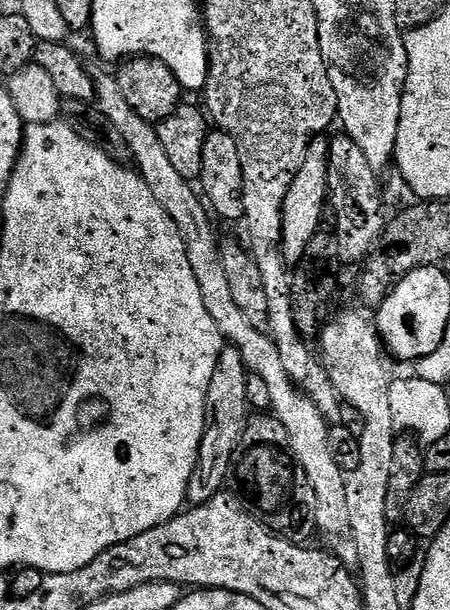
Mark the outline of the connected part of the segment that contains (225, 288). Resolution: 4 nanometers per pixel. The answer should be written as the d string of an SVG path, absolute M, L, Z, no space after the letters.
M97 71L95 77L94 103L102 110L102 114L106 114L106 118L110 118L110 122L114 122L114 127L121 132L122 138L126 138L131 163L146 182L146 186L150 186L154 198L158 198L158 206L162 206L162 210L166 210L166 214L174 218L174 226L178 226L186 242L186 258L190 258L190 266L194 269L194 279L202 289L202 302L206 302L206 310L210 313L210 318L214 318L214 326L218 326L225 341L236 348L238 354L242 354L245 369L251 375L262 378L262 382L266 382L266 387L270 390L271 415L275 416L278 422L282 422L282 426L286 426L288 451L300 463L302 470L306 470L306 478L310 478L310 486L314 490L316 526L319 535L340 540L336 548L334 547L334 554L349 570L358 569L358 550L355 549L355 542L349 538L352 532L350 513L346 510L348 477L343 470L338 468L334 454L331 452L328 437L329 421L324 421L319 406L306 393L296 389L299 387L282 367L282 354L278 354L278 346L272 341L271 335L257 330L246 319L246 314L242 314L238 302L234 302L229 280L226 278L226 270L222 270L221 237L216 236L216 228L212 225L213 217L205 201L198 195L197 189L189 180L182 178L182 174L178 174L178 170L170 163L170 157L166 155L166 150L158 139L156 125L146 122L146 118L138 118L138 113L126 102L126 97L122 95L122 89L118 87L116 77L111 71L109 73Z

